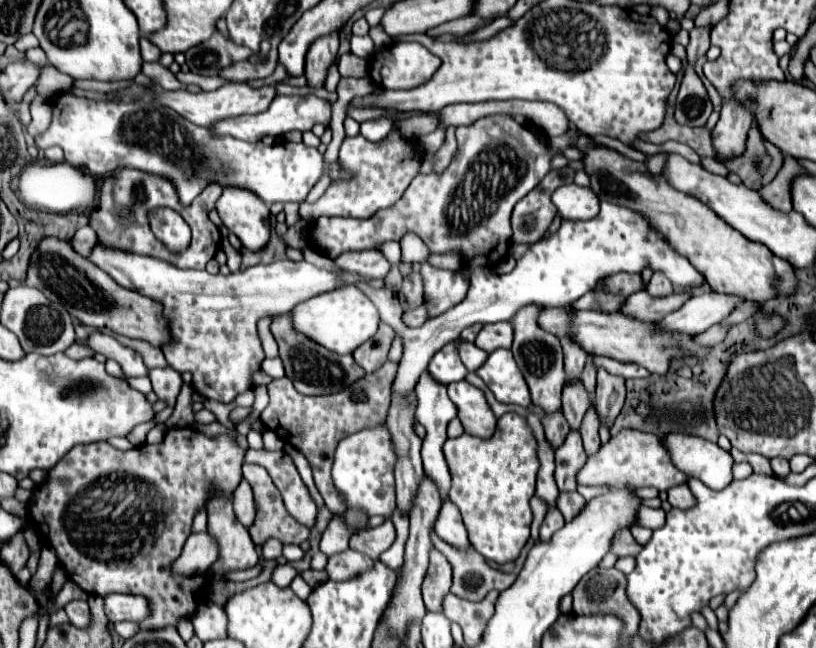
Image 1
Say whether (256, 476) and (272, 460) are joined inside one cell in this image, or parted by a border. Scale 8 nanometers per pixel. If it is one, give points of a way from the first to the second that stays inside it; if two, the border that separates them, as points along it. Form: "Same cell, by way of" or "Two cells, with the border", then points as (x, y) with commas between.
Two cells, with the border (243, 462), (258, 464), (266, 468), (278, 491), (280, 491), (286, 511), (292, 514), (293, 517)

